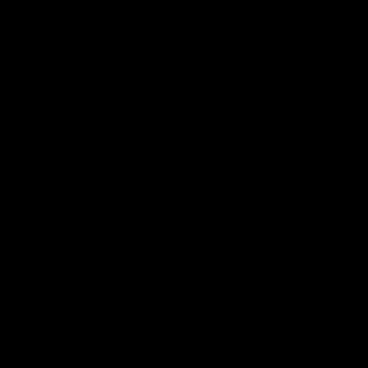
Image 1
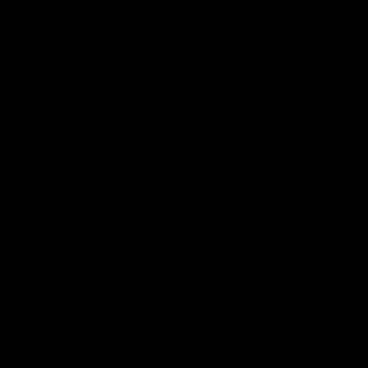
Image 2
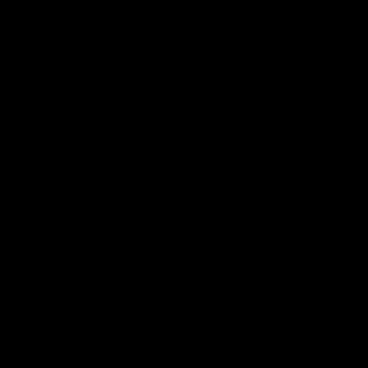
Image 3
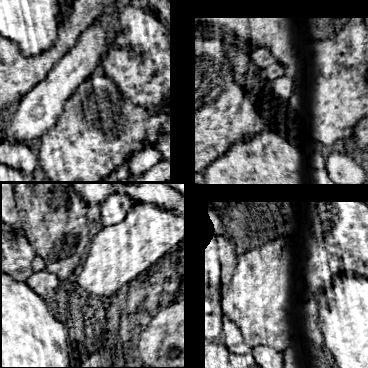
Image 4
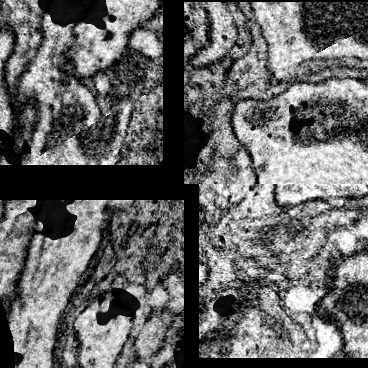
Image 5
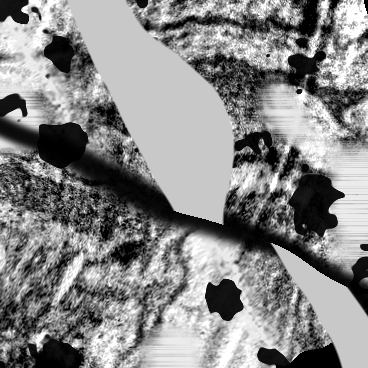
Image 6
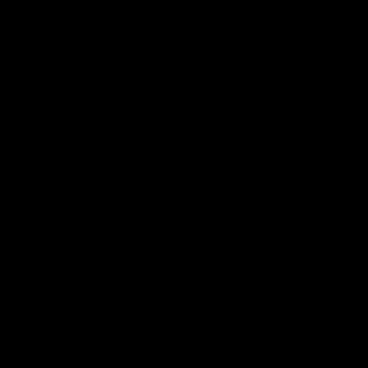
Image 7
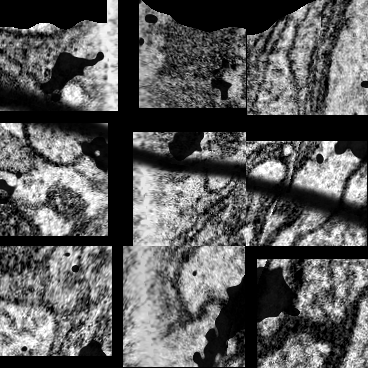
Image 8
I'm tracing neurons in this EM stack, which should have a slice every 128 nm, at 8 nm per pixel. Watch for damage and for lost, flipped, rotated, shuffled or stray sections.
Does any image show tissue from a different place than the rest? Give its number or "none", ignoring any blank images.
4

